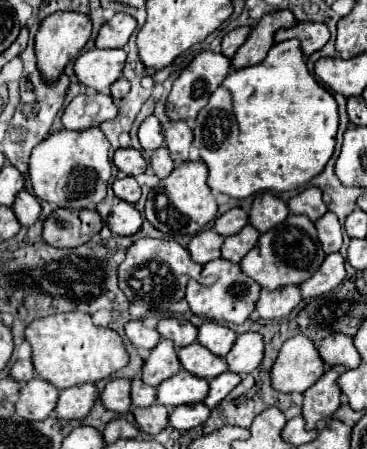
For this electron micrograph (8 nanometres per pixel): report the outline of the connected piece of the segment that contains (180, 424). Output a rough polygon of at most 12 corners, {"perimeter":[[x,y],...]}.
{"perimeter":[[200,404],[176,406],[168,422],[176,430],[204,424],[210,410]]}

